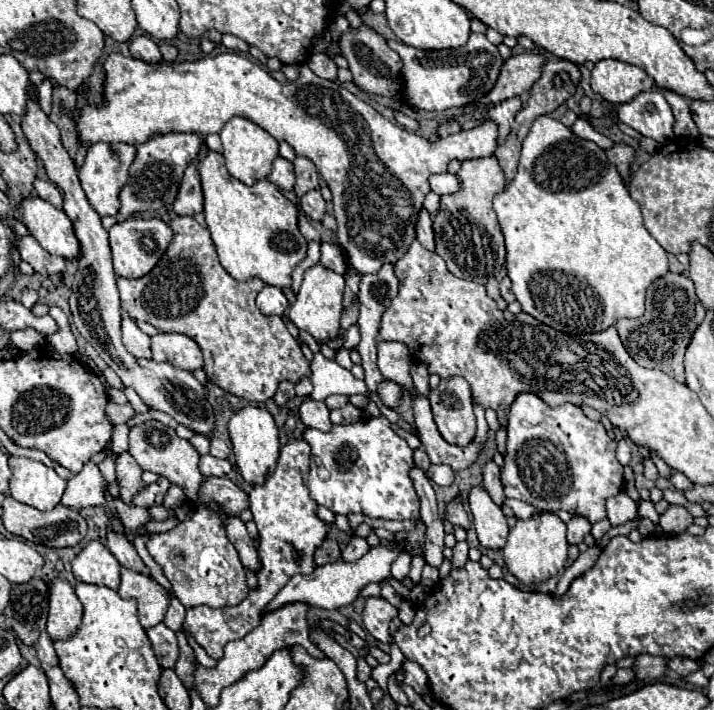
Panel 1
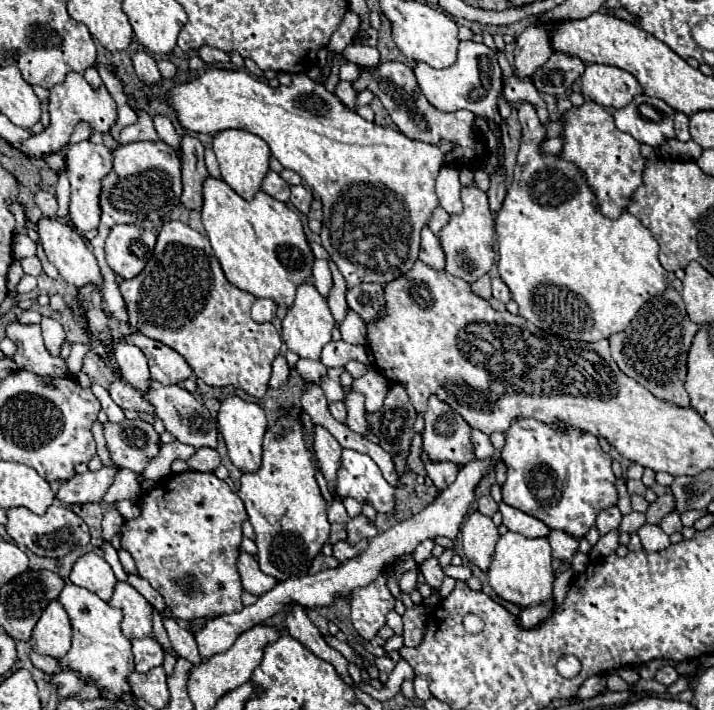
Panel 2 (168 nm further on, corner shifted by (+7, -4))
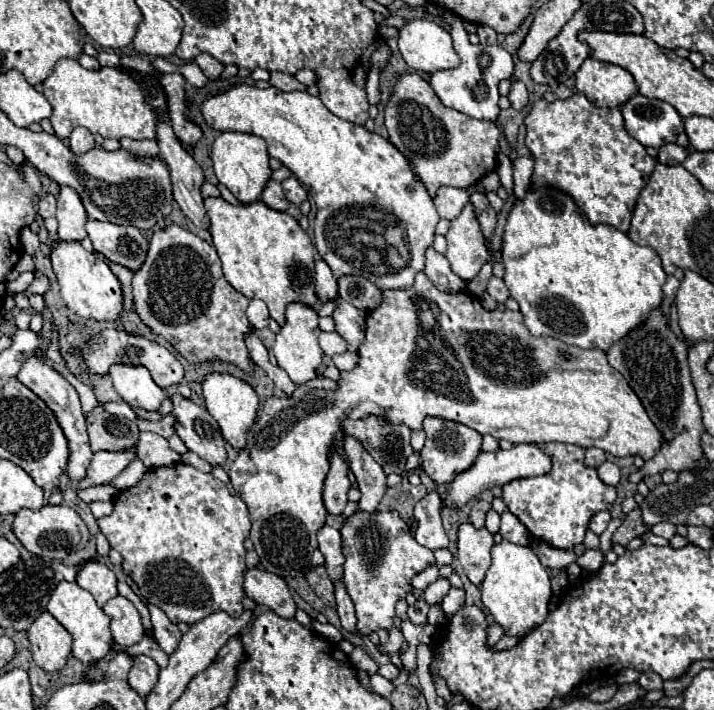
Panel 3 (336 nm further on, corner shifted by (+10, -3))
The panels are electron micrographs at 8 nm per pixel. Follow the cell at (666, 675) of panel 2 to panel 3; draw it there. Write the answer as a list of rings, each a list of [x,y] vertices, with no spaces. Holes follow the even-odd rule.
[[[642,672],[638,678],[638,686],[644,690],[662,690],[662,678],[656,672]]]

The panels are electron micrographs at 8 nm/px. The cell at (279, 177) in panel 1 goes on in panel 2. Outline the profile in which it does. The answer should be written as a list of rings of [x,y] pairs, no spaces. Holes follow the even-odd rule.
[[[269,171],[267,177],[263,179],[263,187],[265,193],[269,193],[271,197],[275,197],[277,201],[287,203],[289,201],[289,183],[275,171]]]

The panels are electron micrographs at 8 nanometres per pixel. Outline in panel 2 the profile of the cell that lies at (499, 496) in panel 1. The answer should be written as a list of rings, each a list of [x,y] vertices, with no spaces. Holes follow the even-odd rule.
[[[485,495],[485,497],[479,499],[479,507],[477,507],[477,509],[479,509],[483,515],[489,515],[489,517],[491,517],[491,515],[499,509],[499,505],[493,501],[491,495]]]

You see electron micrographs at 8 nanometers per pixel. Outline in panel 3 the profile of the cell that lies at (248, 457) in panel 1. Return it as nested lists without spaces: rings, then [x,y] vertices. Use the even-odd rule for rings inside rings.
[[[210,372],[204,380],[202,380],[202,398],[206,402],[206,410],[216,418],[216,422],[220,424],[222,436],[228,444],[232,444],[234,448],[242,450],[244,442],[246,442],[246,434],[256,418],[256,410],[258,410],[258,394],[254,392],[254,388],[232,376],[232,374],[220,374],[220,372]]]

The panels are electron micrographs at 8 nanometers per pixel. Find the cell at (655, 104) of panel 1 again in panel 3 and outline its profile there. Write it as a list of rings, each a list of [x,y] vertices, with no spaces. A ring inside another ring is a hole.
[[[636,94],[622,106],[622,116],[628,134],[646,148],[676,142],[678,134],[684,132],[684,120],[674,106],[662,100],[650,100],[642,94]]]

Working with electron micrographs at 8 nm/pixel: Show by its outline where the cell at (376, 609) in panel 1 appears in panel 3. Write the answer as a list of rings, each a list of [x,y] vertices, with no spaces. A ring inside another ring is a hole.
[[[356,510],[344,520],[340,534],[344,554],[342,582],[356,608],[358,632],[368,636],[382,628],[390,630],[394,626],[396,602],[414,590],[412,578],[434,564],[434,554],[414,540],[410,526],[394,510]]]

